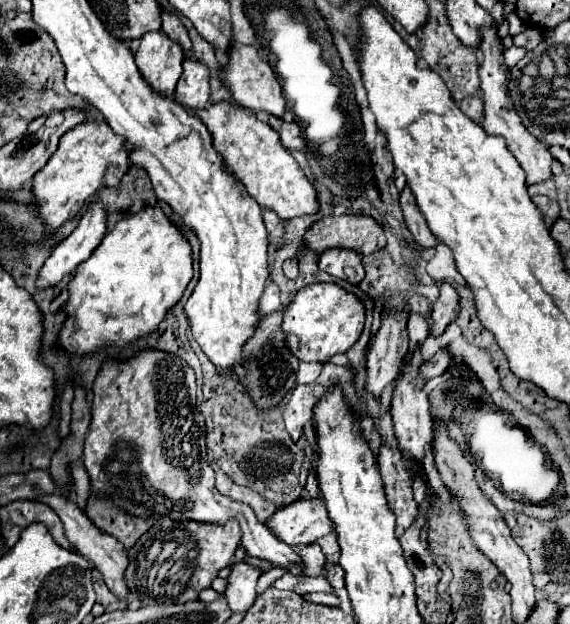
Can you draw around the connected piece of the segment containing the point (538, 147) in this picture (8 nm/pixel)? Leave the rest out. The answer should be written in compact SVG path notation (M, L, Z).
M483 26L481 28L481 62L479 62L479 78L481 78L481 90L483 90L483 100L485 100L485 120L483 120L483 130L487 134L497 134L503 136L507 140L507 148L511 150L511 154L517 158L517 162L521 164L521 168L527 174L527 184L535 184L535 182L543 182L551 176L551 162L553 156L549 152L549 148L539 142L535 136L531 136L527 132L527 128L521 124L519 114L515 112L515 106L509 98L509 90L507 90L507 82L509 82L509 68L503 60L503 44L501 38L497 34L497 30L493 26Z

